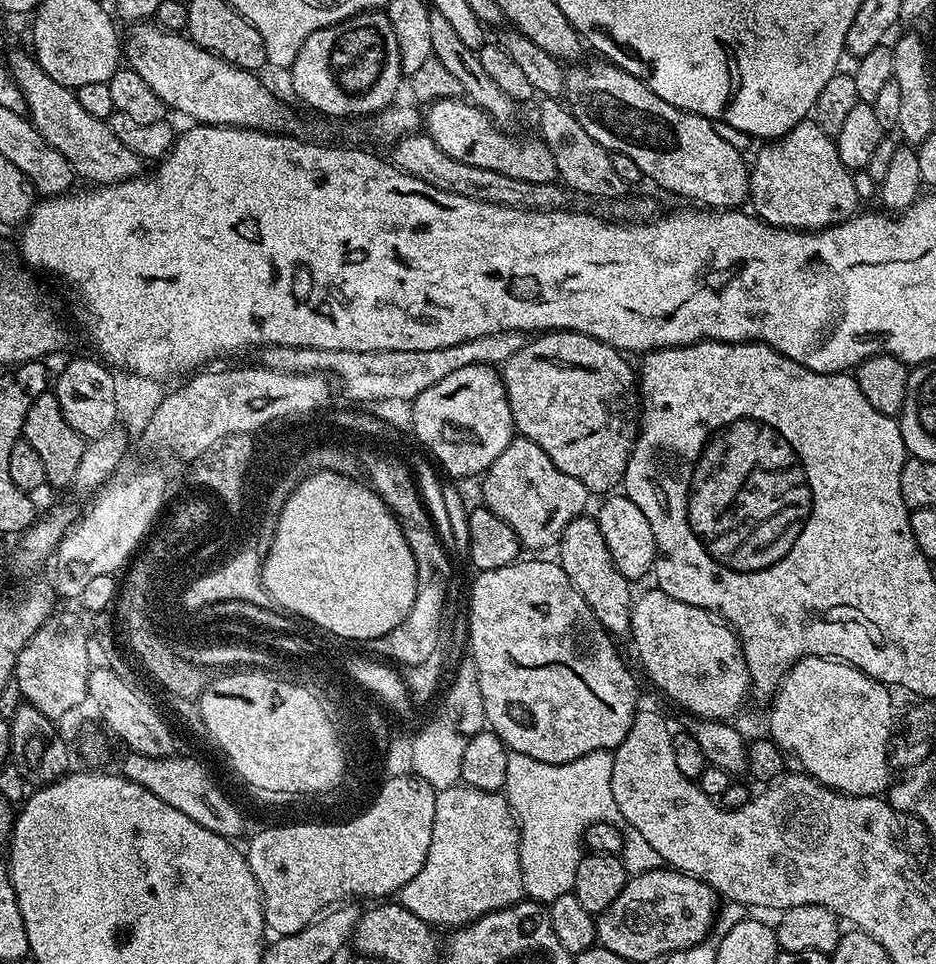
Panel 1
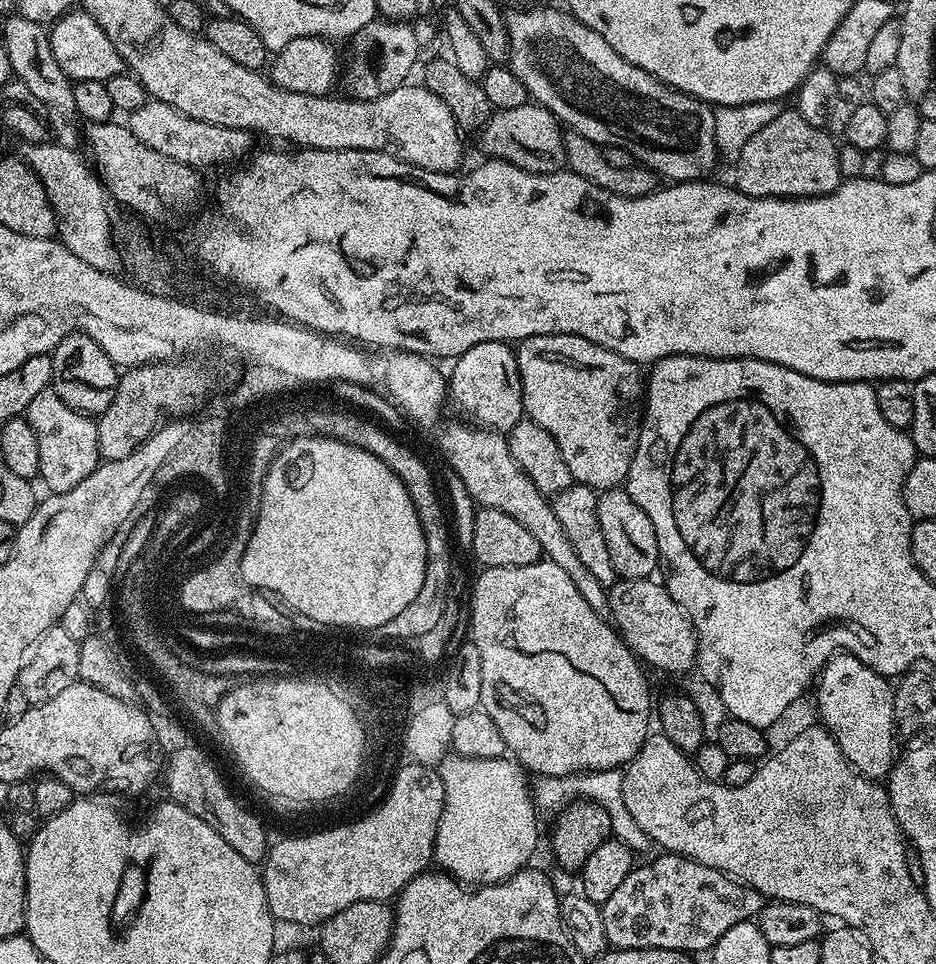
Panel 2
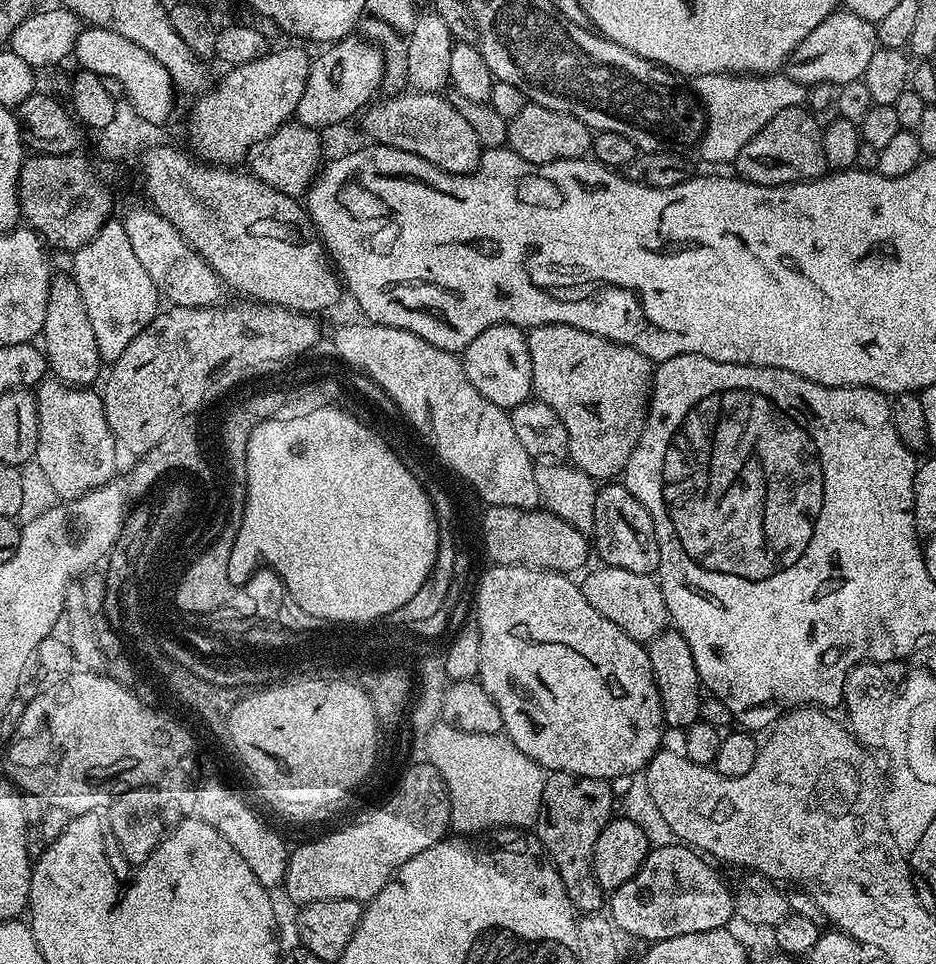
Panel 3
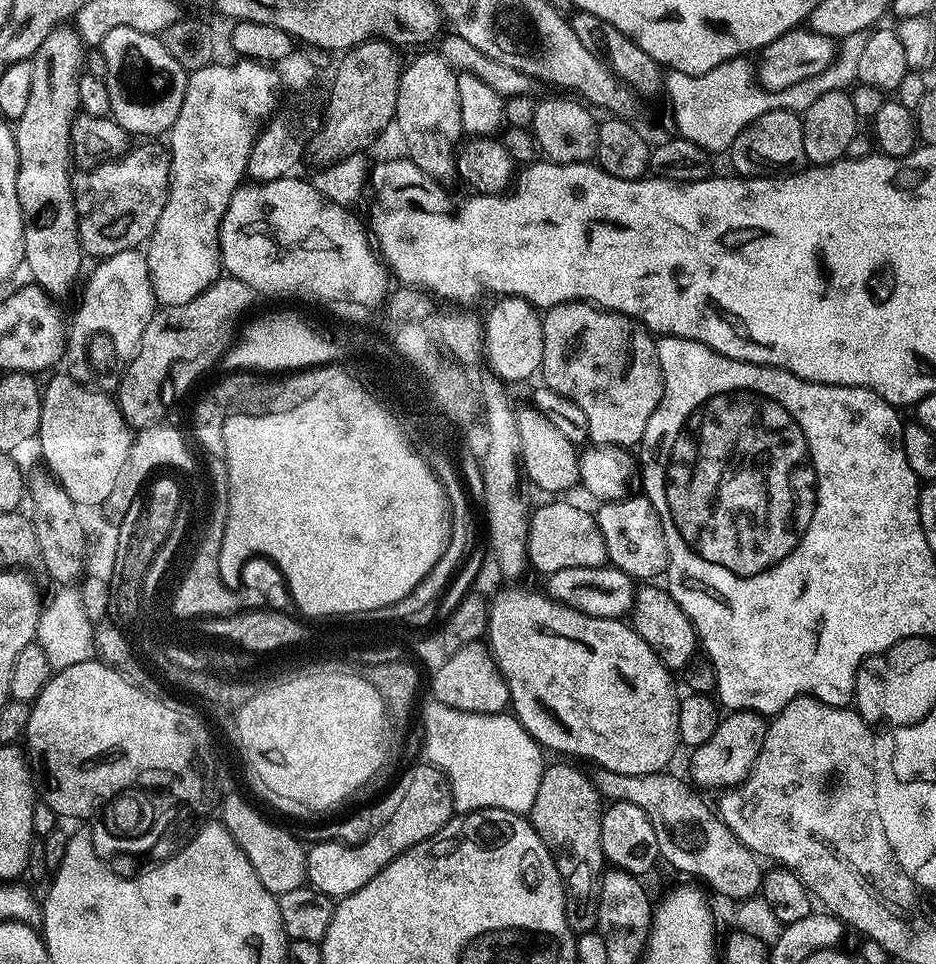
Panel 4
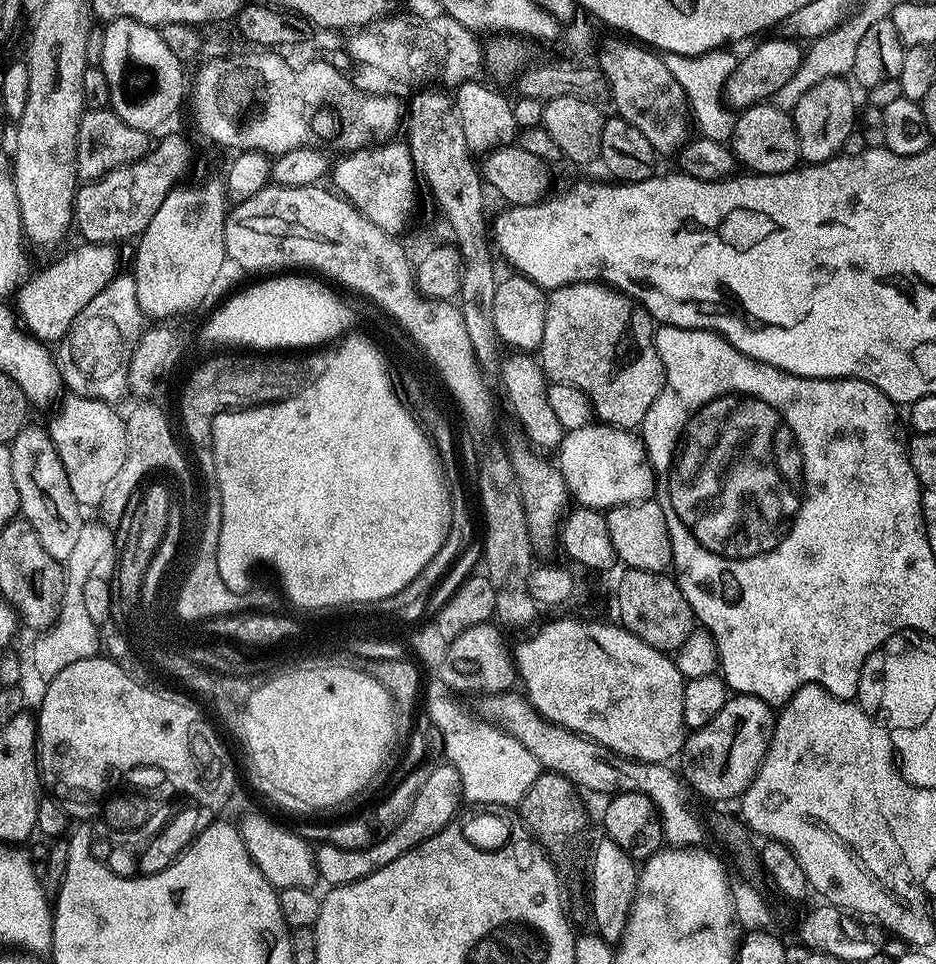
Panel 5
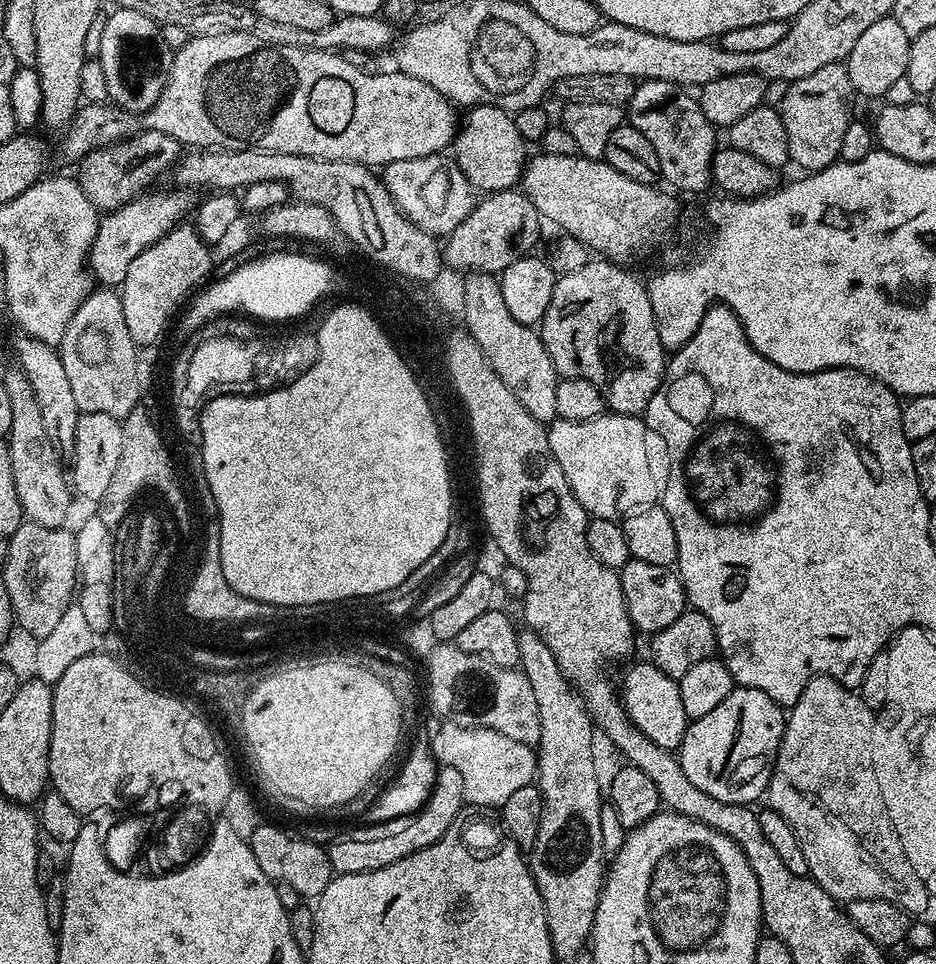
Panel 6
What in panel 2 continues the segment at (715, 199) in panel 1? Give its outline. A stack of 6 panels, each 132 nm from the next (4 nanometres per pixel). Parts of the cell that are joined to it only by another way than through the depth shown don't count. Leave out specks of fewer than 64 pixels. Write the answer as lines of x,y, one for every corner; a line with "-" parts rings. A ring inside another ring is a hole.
520,8
505,15
504,25
508,28
507,67
520,79
522,86
526,86
529,97
543,108
549,108
561,125
598,145
622,146
622,150
630,150
633,161
652,169
657,177
664,179
665,176
665,181
703,180
709,175
708,171
718,161
713,105
670,88
646,70
626,62
602,34
590,30
567,11

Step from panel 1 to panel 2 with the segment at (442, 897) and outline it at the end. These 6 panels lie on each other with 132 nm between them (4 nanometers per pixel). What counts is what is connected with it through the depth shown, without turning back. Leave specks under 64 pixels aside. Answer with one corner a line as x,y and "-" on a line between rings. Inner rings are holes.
449,754
440,761
438,771
444,787
444,809
438,822
435,863
465,886
511,880
513,874
531,861
528,859
540,840
540,832
536,829
538,809
525,769
512,758
466,758

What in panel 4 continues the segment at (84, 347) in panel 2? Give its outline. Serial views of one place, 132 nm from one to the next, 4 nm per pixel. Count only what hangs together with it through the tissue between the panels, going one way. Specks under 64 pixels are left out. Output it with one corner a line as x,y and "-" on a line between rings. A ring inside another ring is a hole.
58,27
42,42
42,46
32,57
34,79
30,85
30,99
22,118
15,121
16,149
18,150
18,170
16,185
18,186
18,206
24,219
24,264
32,275
31,283
41,288
49,297
64,296
81,279
80,263
86,259
80,247
78,234
78,216
72,197
72,178
74,161
70,130
74,118
80,112
78,102
78,82
84,68
86,55
85,45
75,31
65,31

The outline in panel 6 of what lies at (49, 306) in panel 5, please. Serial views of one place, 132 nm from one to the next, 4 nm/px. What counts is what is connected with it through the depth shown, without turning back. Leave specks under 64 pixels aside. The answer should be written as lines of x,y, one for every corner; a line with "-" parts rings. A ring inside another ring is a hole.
173,188
168,192
156,192
146,194
139,198
122,204
119,208
109,211
101,217
95,241
89,252
89,271
91,275
104,286
123,285
126,278
126,270
130,268
130,262
152,245
161,240
168,232
177,227
187,213
193,211
194,204
188,201
189,191
184,188

